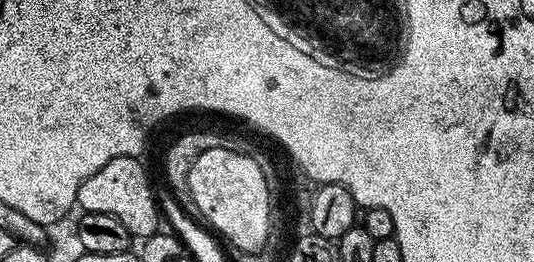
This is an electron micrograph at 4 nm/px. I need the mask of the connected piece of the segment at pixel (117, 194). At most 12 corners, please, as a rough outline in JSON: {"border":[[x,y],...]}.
{"border":[[136,157],[86,177],[84,213],[118,217],[137,240],[161,230],[162,212]]}

